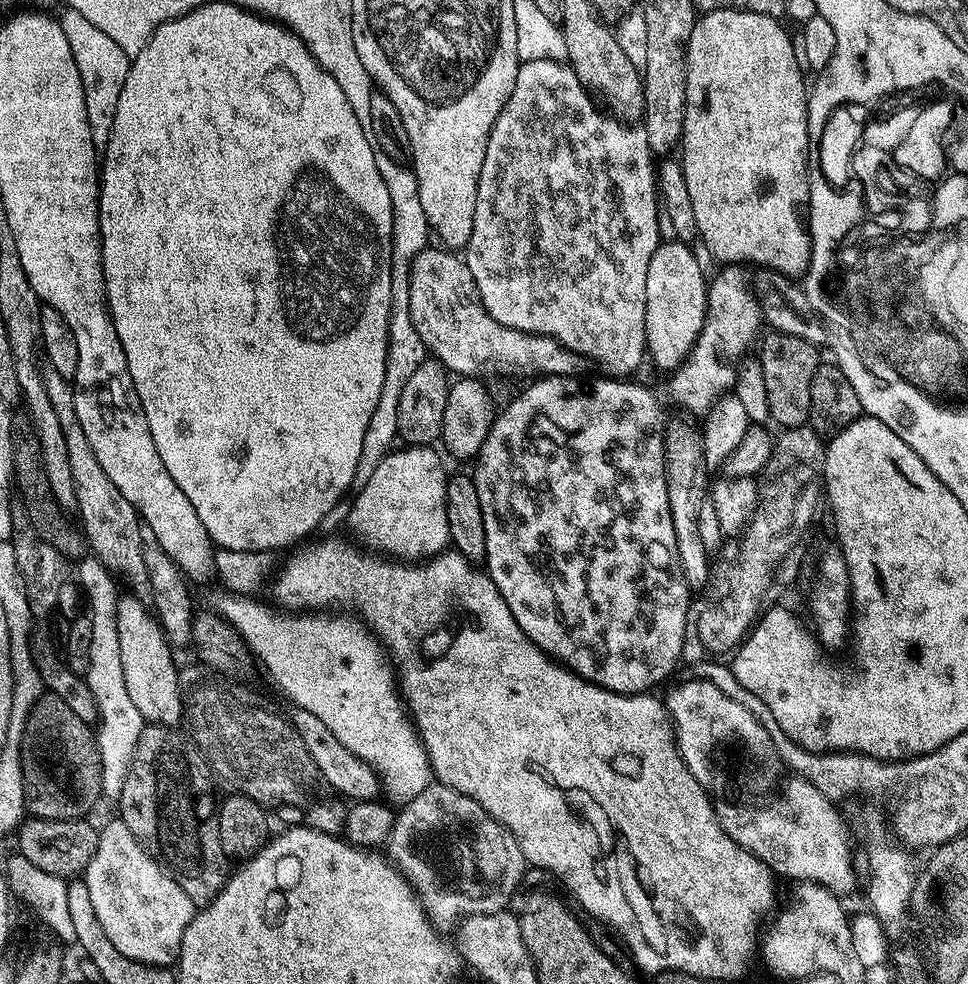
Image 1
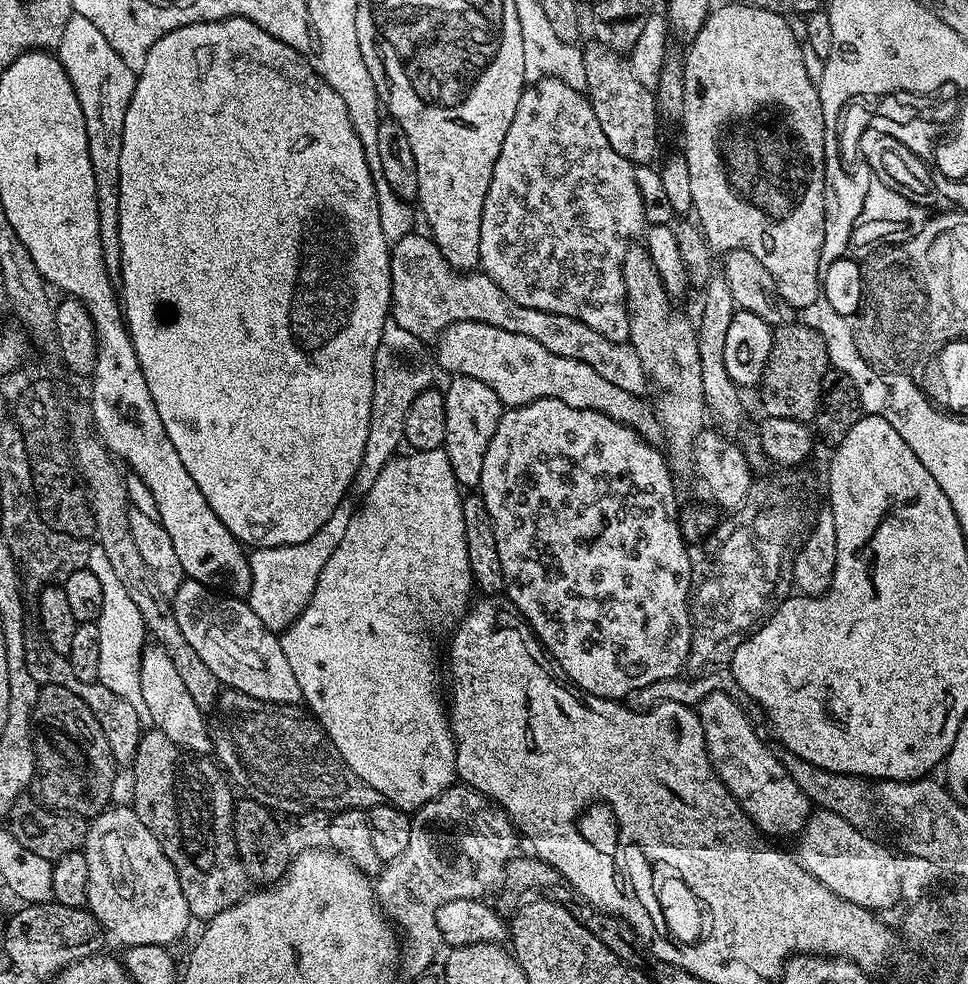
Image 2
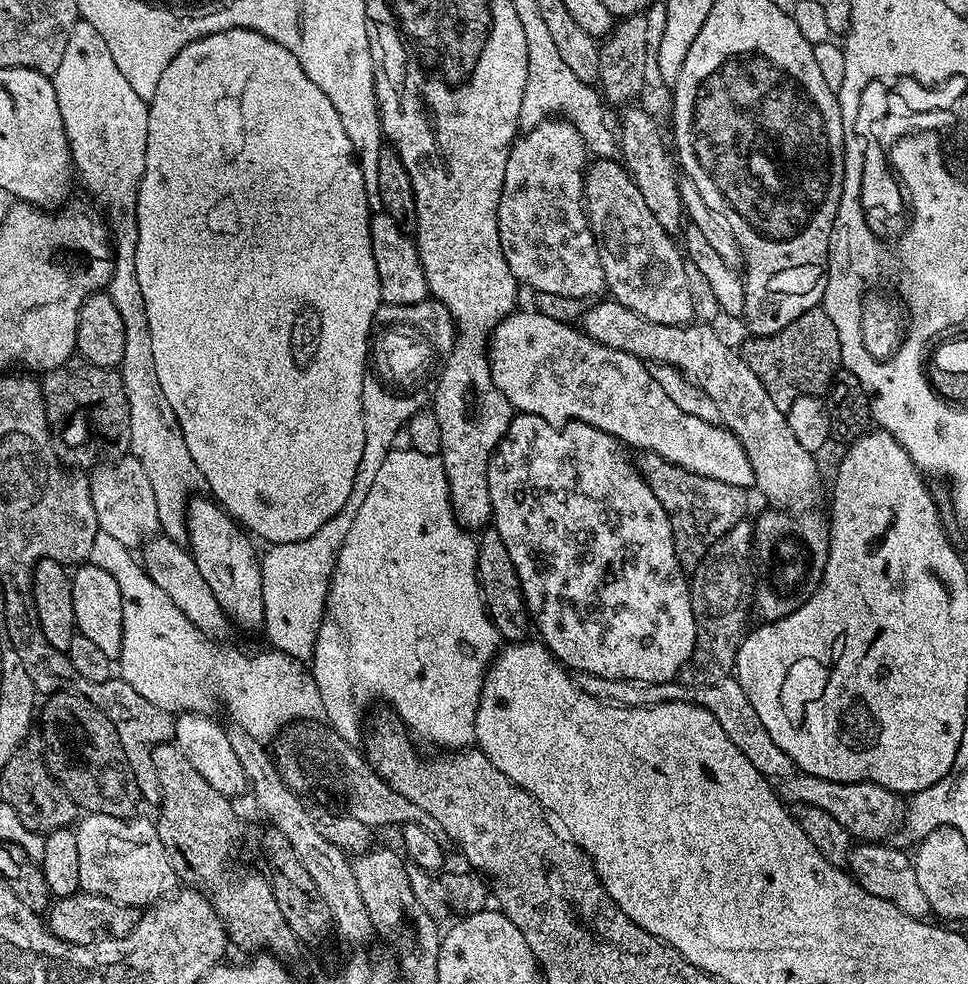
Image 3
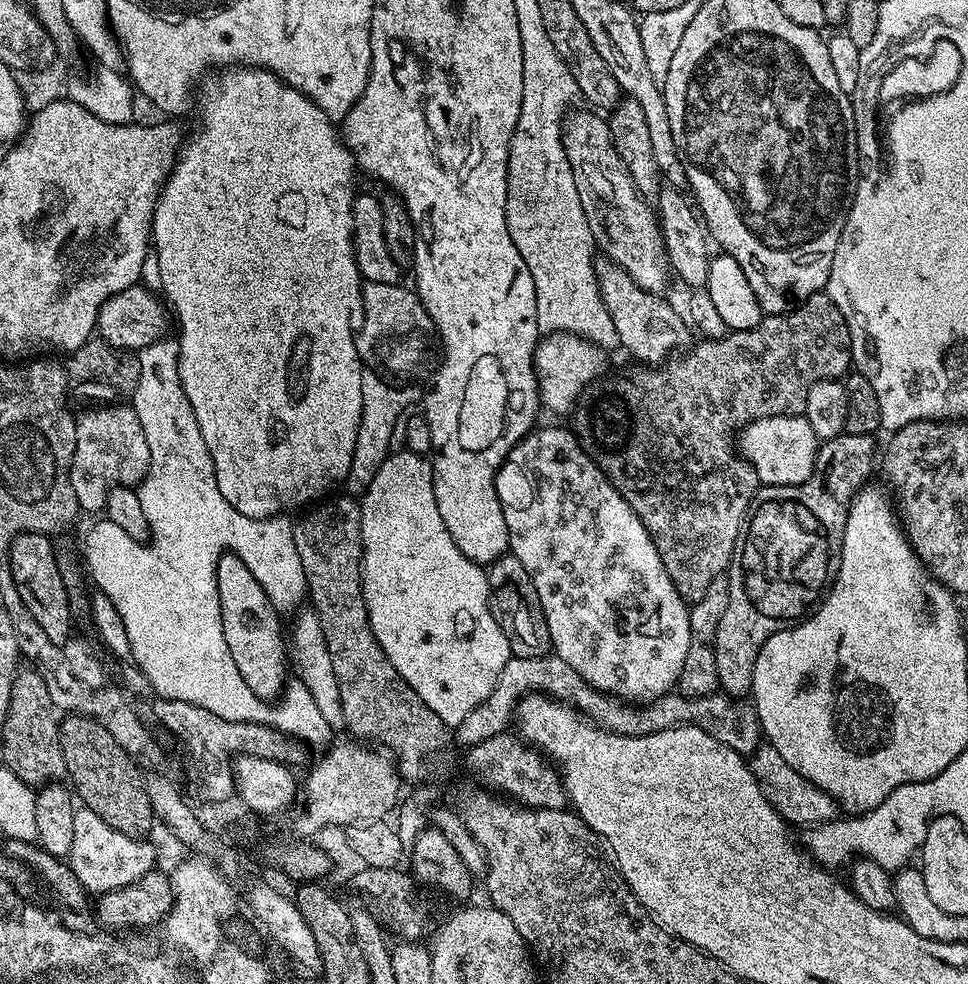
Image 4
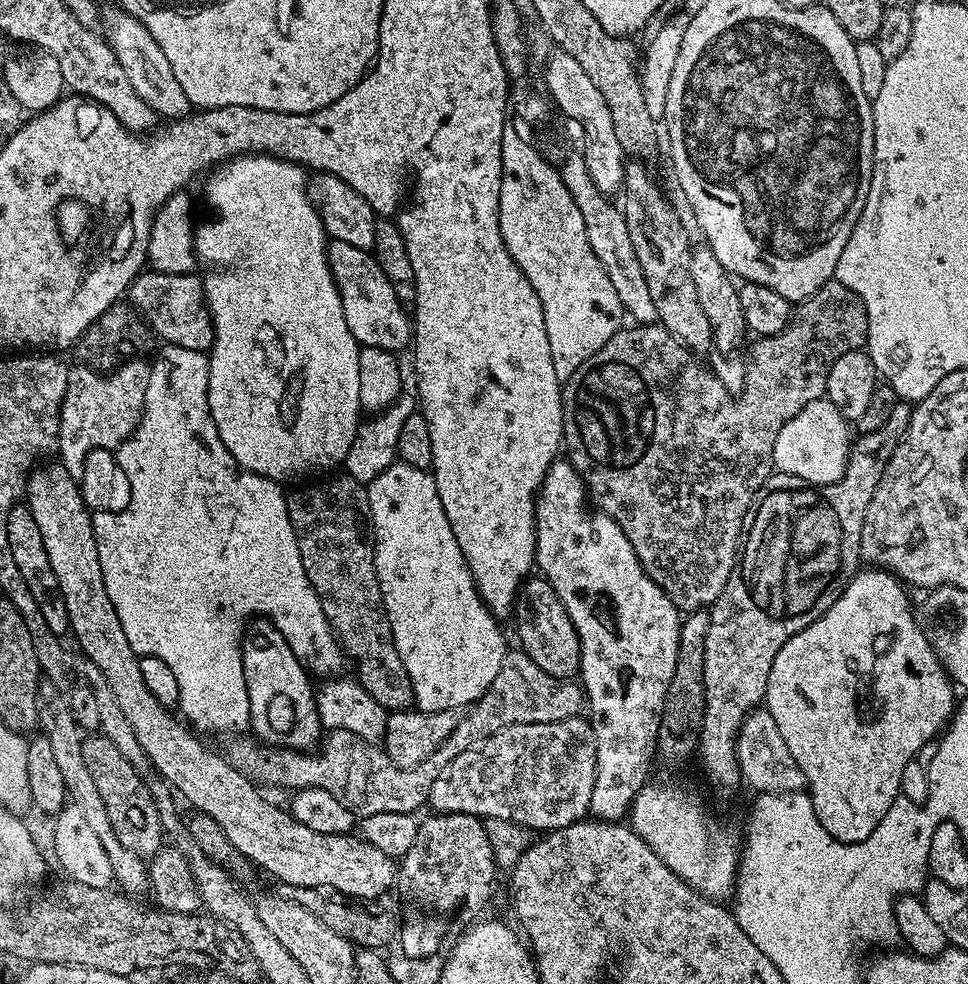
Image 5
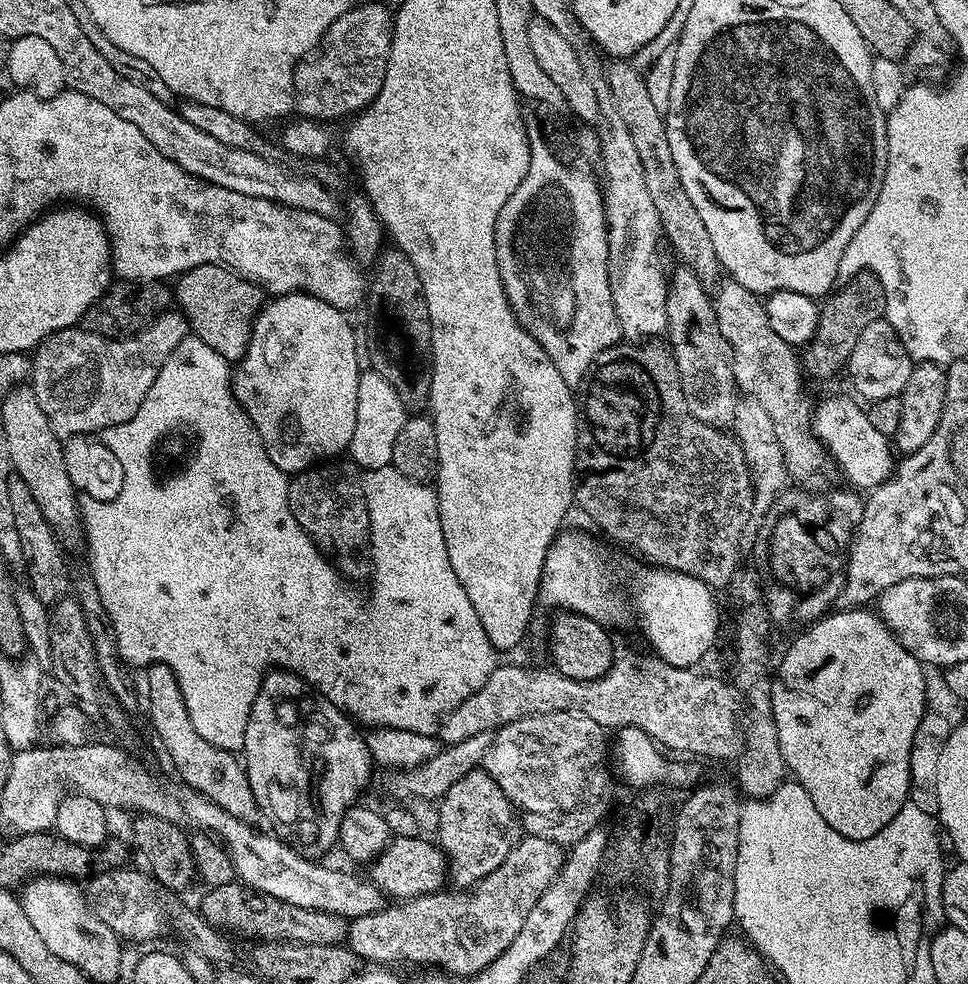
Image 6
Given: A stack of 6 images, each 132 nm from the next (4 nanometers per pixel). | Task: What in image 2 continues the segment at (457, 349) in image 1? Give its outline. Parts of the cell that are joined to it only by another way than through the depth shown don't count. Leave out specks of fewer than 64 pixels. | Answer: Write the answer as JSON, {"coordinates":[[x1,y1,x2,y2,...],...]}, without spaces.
{"coordinates":[[412,231,406,234,406,238,398,238,390,248,390,282,392,283,392,306,390,309,391,323,398,325,402,330,410,330,410,334,414,334,422,342,432,342,439,337,446,326,450,326,454,322,462,322,463,320,473,320,474,322,486,322,490,326,498,326,502,330,510,330,514,334,526,334,530,338,534,338,538,342,542,342,542,346,546,346,546,350,550,350,554,354,562,354,562,358,574,358,578,362,586,362,586,366,592,366,594,370,598,370,598,374,602,374,602,378,606,378,606,382,614,382,614,386,622,386,622,390,627,392,643,393,646,385,646,373,642,362,638,358,638,354,633,350,631,343,617,342,606,338,598,330,590,330,590,326,586,326,581,320,575,320,569,316,562,314,554,314,546,310,530,310,530,306,518,306,518,302,514,302,514,298,506,298,506,294,502,294,502,290,488,276,484,275,480,270,457,270,446,262,446,258,442,258,442,252,438,250,438,246,431,238,431,235,423,234,419,236,419,231]]}

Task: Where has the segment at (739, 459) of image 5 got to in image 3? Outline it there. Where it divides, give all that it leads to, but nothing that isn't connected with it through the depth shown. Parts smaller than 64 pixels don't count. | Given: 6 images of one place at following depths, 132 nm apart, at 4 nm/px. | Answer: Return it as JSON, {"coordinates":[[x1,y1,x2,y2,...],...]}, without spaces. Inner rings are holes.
{"coordinates":[[817,306,806,310,778,334,748,338,742,348,744,361,758,374,762,386,774,398,774,406,787,410,798,398,827,393,834,374,841,368,838,330,827,311],[640,452,638,467,640,476,654,490,654,498,662,502,662,510,666,510,668,521,672,527,674,538,674,554,680,565,686,570,694,570,702,562,702,558,711,553,713,546,721,543,728,531,745,519,744,511,748,508,748,495,745,489,738,486,730,486,726,482,718,482,714,478,696,476,690,470,686,470,677,464,666,462,666,458,656,456,653,452]]}

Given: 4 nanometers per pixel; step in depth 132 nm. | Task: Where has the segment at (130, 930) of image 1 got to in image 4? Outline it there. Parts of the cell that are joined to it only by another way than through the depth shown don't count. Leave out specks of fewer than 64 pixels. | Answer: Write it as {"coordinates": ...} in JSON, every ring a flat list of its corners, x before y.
{"coordinates":[[80,806,74,814,74,846,66,860,72,865,78,882,82,882,85,890,92,894,103,894,130,886,157,867,156,848,148,842,147,839,114,830,114,826,102,822,94,810]]}

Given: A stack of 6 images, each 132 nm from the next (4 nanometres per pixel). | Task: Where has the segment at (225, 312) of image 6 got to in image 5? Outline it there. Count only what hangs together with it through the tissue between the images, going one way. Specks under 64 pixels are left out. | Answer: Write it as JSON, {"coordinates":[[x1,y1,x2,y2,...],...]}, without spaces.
{"coordinates":[[145,270,133,280,126,293,145,324,165,345,207,353,212,346,212,318,204,303,204,286,196,274,166,274]]}

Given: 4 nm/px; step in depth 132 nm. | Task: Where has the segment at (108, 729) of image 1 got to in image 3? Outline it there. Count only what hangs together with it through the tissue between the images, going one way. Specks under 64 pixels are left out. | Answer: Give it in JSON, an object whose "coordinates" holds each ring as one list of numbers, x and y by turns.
{"coordinates":[[97,532,94,544,90,546,88,560,94,566,100,566,108,570,118,582,122,592,122,646,118,659,119,679,126,681,146,702,154,702,154,706,167,708,173,713,199,712,201,714,211,713,224,698,214,698,216,692,224,692,224,670,222,660,216,660,216,652,208,652,208,639,200,632,174,602,166,596,161,587,156,586,148,573,144,571,141,561,134,557,133,549,122,546,118,538,110,538,110,534]]}

